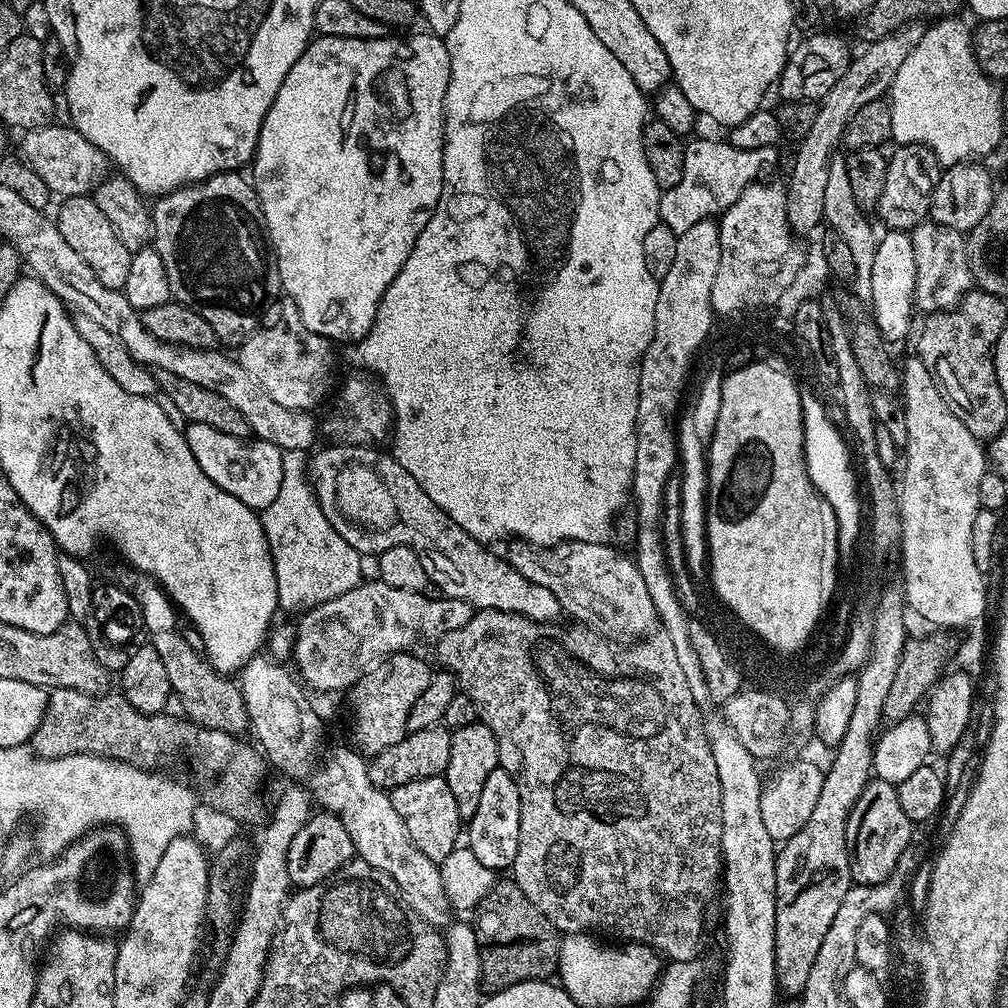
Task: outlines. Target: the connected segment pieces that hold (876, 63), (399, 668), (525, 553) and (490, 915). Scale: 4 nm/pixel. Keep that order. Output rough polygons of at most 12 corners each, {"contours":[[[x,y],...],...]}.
{"contours":[[[923,23],[871,41],[795,145],[788,225],[824,219],[827,171],[850,118],[891,89]],[[394,654],[347,693],[351,743],[377,756],[408,735],[433,665]],[[611,543],[542,548],[508,563],[605,640],[657,627],[635,559]],[[497,879],[474,909],[489,989],[557,975],[562,934]]]}

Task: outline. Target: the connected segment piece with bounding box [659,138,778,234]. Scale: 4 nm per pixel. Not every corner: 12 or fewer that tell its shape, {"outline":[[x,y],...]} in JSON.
{"outline":[[689,139],[660,194],[677,234],[719,217],[775,166],[776,148]]}

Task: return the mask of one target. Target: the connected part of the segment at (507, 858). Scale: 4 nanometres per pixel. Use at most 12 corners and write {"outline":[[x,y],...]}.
{"outline":[[486,778],[466,846],[493,870],[518,854],[516,779]]}

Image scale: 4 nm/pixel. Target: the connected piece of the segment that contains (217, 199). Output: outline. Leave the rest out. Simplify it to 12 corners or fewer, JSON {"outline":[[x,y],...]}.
{"outline":[[239,171],[151,205],[171,299],[221,345],[282,292]]}

